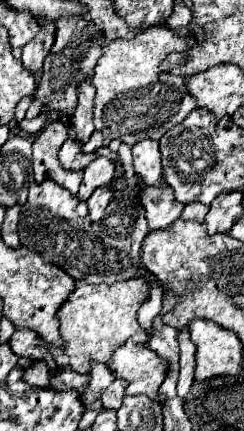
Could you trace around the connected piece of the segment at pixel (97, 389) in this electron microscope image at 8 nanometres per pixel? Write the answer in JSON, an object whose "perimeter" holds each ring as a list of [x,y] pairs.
{"perimeter":[[[91,363],[89,383],[79,395],[79,401],[83,403],[83,407],[89,407],[91,403],[95,403],[101,397],[101,393],[109,387],[109,383],[113,379],[115,379],[115,375],[103,363]]]}

